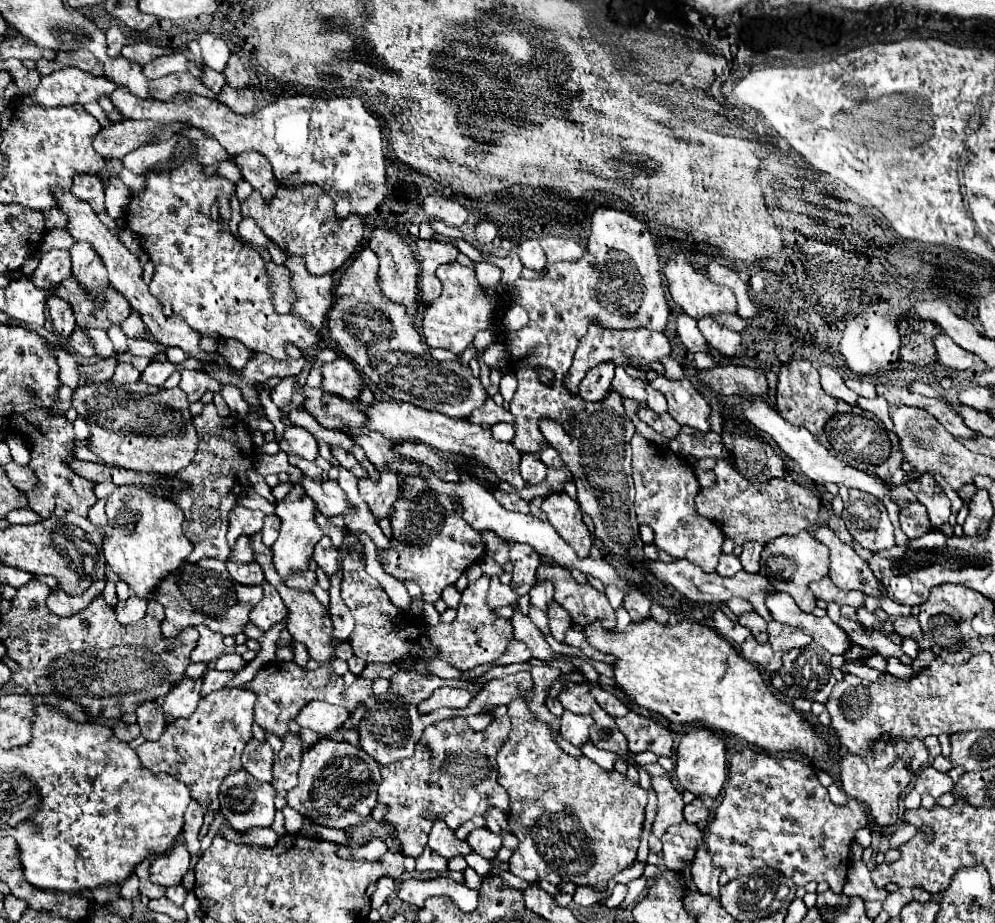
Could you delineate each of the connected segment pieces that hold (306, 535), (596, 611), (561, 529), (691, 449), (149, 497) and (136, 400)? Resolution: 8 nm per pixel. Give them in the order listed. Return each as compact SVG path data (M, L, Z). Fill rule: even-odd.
M294 486L294 490L276 504L276 514L282 520L282 528L280 528L278 540L272 544L272 552L274 552L272 562L274 562L274 568L280 574L280 578L286 582L292 574L296 574L296 572L302 574L308 570L314 546L324 534L314 522L314 502L306 496L302 486Z
M542 564L538 576L554 584L554 602L572 616L572 622L582 628L594 622L602 622L606 630L616 628L616 610L612 608L608 598L591 585L578 584L568 570L552 564Z
M554 492L544 500L542 510L546 512L548 522L556 528L562 540L576 552L578 558L590 554L590 546L592 546L590 530L588 524L584 522L582 510L576 500L572 500L564 492Z
M682 426L678 436L670 440L670 450L678 456L696 456L696 458L728 458L730 452L726 450L720 434L716 432L700 432L690 426Z
M118 486L106 498L106 516L112 528L112 534L104 538L102 546L106 564L138 598L152 600L162 580L176 572L192 552L192 542L182 532L184 514L180 506L140 486Z
M84 384L78 386L72 394L72 408L88 422L90 426L90 450L102 458L104 464L120 466L126 470L136 472L154 472L162 476L170 476L180 472L188 466L188 462L194 458L198 448L198 436L192 426L192 414L188 410L188 398L180 388L162 390L154 396L142 396L132 394L126 388L114 388L114 386L96 386L96 384Z

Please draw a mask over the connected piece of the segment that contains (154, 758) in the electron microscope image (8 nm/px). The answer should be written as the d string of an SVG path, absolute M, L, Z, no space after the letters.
M242 686L204 696L190 718L166 724L160 740L144 742L138 748L136 754L142 766L152 772L166 770L192 790L192 800L196 800L206 812L220 812L220 784L228 774L244 768L240 758L246 742L252 740L254 700L254 692L248 692Z

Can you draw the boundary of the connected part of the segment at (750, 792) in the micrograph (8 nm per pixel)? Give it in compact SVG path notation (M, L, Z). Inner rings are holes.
M746 748L736 752L730 760L724 798L716 808L714 820L708 824L706 846L712 854L714 866L720 872L726 872L730 880L740 878L742 874L748 876L754 870L768 866L782 872L796 886L806 886L808 882L828 882L834 894L842 894L850 866L850 846L856 830L864 826L868 826L866 808L854 800L848 800L844 806L836 806L808 764Z

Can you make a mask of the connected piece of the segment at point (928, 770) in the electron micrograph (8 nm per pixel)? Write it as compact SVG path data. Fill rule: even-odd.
M926 766L924 770L920 770L918 778L916 778L916 786L914 790L918 794L928 794L932 798L940 798L942 794L950 792L954 786L952 778L944 772L938 772L934 766Z

